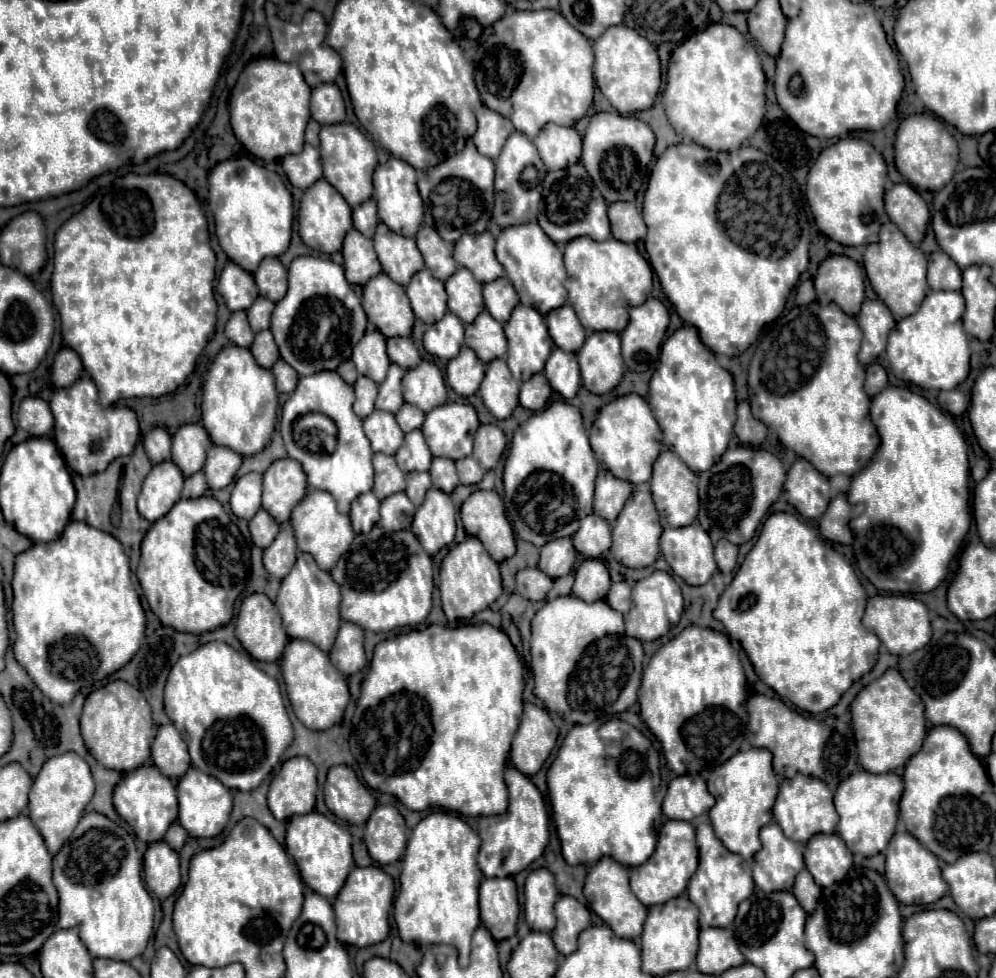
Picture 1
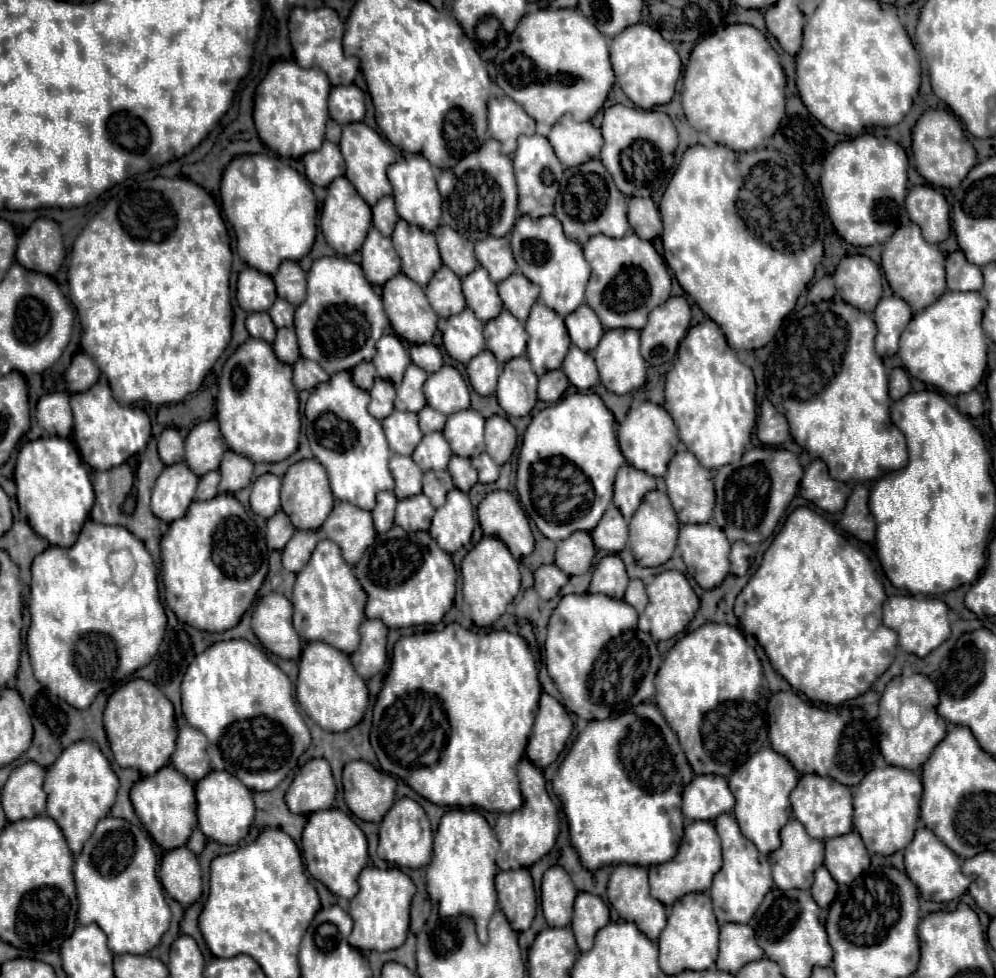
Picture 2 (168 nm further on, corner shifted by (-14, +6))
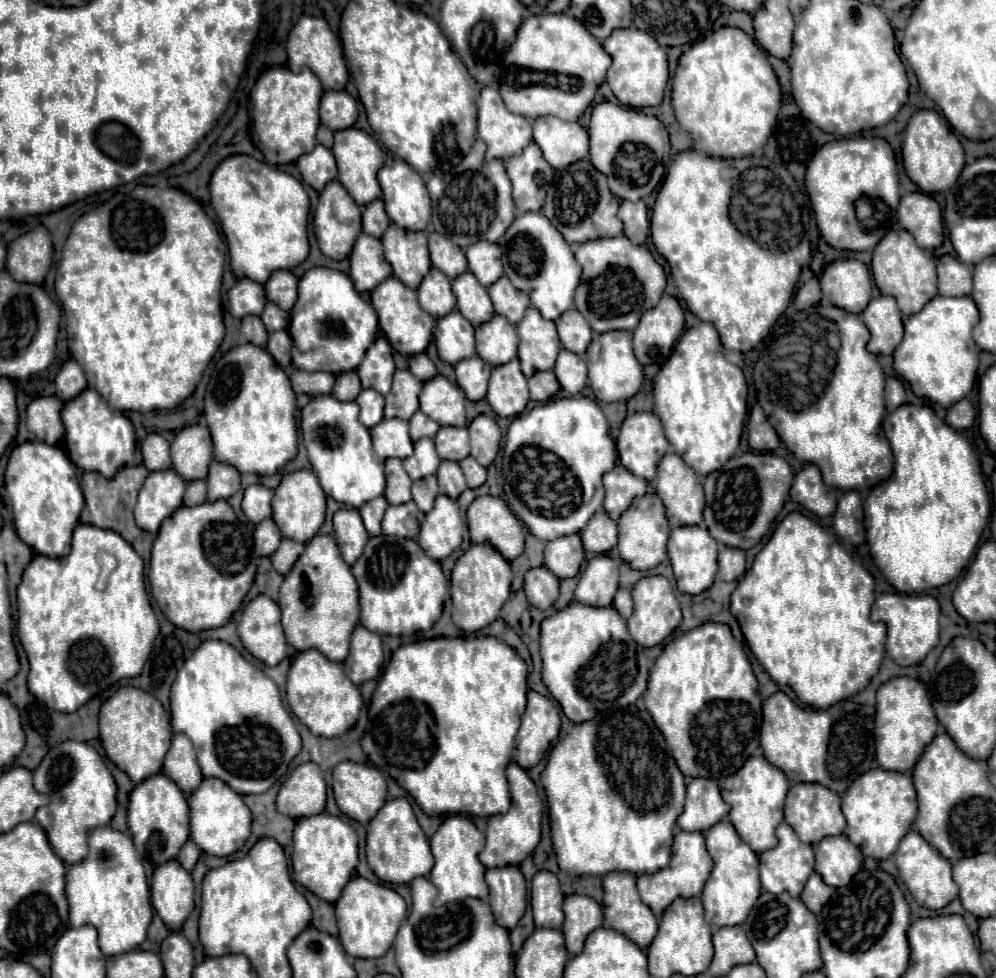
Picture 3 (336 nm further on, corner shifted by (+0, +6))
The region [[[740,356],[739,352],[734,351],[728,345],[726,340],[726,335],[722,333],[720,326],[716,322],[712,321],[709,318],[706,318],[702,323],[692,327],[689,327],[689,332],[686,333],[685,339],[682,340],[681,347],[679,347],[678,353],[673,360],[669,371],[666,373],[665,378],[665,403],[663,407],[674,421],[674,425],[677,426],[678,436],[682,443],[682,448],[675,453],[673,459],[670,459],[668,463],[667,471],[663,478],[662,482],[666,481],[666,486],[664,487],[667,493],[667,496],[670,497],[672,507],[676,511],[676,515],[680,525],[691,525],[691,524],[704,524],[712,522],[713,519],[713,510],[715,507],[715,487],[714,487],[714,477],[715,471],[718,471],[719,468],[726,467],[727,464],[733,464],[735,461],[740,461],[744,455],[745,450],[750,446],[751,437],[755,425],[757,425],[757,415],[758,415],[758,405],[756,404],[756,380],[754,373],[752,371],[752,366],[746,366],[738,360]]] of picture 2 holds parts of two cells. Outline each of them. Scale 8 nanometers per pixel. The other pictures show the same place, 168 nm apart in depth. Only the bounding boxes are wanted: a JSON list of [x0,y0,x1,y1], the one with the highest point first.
[[663,318,758,471],[661,447,715,525]]

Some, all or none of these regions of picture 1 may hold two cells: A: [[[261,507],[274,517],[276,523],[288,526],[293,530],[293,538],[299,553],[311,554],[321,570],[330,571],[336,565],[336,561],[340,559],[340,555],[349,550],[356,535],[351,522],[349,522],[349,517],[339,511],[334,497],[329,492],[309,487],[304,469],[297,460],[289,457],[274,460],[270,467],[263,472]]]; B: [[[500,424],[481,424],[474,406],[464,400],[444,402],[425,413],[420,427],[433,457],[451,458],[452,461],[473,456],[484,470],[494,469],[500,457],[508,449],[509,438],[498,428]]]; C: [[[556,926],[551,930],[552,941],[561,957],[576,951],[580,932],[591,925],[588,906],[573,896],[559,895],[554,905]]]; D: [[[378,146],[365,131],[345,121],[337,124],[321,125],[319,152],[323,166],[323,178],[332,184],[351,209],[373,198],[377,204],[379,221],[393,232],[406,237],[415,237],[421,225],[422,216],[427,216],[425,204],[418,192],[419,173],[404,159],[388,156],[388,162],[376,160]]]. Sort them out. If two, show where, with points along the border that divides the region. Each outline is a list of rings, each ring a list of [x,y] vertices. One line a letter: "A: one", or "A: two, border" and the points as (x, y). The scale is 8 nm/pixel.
A: two, border (308, 486), (304, 494), (292, 507), (286, 525)
B: two, border (481, 424), (475, 432), (472, 442), (472, 454)
C: one
D: two, border (380, 161), (372, 174), (372, 197)

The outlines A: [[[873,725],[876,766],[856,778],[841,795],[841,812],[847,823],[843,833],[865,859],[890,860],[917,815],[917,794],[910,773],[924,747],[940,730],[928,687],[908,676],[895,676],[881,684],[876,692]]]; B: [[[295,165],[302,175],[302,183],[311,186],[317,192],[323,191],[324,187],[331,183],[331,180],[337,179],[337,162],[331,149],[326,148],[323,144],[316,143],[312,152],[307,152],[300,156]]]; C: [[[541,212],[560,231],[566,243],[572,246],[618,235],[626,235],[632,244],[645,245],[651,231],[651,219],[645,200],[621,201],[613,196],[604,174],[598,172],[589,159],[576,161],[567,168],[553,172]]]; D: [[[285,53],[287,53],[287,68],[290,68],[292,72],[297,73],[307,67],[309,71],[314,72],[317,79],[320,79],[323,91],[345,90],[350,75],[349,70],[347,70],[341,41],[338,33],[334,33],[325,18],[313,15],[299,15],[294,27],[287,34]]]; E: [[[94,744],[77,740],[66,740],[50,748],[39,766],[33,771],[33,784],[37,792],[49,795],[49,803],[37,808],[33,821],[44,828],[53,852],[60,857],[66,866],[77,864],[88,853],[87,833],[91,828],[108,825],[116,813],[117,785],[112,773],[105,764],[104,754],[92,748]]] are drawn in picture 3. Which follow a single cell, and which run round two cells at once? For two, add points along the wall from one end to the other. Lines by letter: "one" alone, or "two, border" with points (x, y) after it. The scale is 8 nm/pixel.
A: two, border (876, 766), (893, 770), (909, 774)
B: one
C: two, border (621, 201), (616, 213), (622, 223), (623, 234)
D: one
E: one

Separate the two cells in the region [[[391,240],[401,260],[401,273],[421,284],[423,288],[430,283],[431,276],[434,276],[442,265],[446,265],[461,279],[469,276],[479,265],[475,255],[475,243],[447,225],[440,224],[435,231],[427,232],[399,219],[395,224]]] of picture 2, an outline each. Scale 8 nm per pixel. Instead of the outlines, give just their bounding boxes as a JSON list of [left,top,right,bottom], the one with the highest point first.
[[391,219,443,288],[433,224,479,279]]

